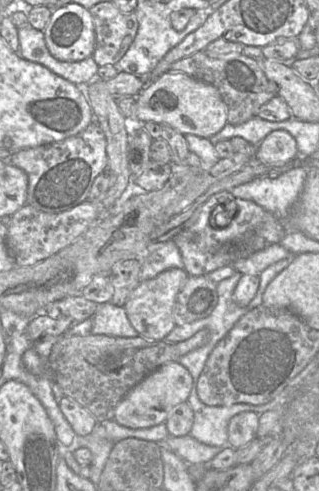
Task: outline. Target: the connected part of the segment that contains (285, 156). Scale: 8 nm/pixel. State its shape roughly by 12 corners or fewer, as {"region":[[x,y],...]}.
{"region":[[286,130],[270,132],[256,147],[264,164],[283,165],[298,156]]}

